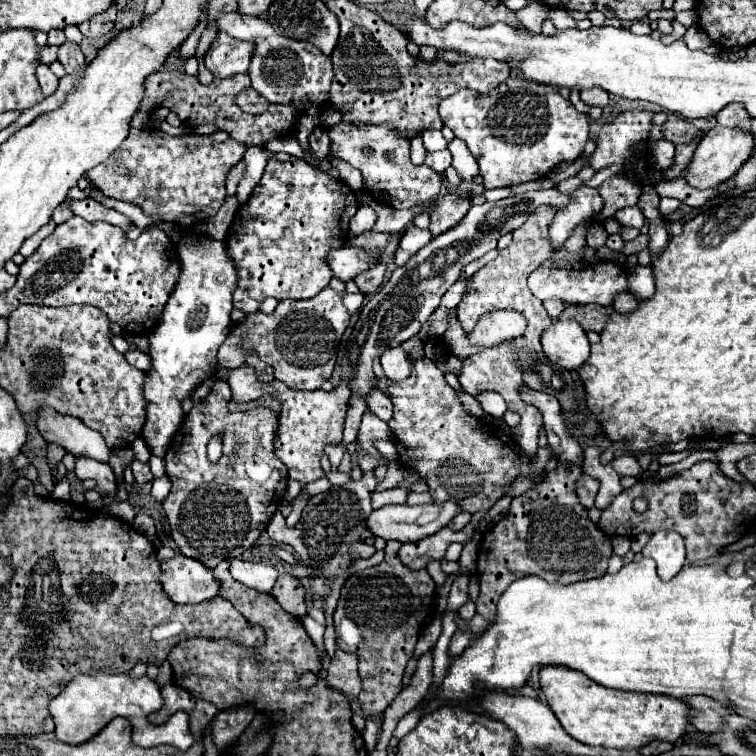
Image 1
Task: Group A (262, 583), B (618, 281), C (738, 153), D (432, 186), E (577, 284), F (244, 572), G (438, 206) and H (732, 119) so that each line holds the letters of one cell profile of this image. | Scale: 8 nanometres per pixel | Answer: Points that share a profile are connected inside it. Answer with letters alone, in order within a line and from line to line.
A F
B E
C
D
G
H

